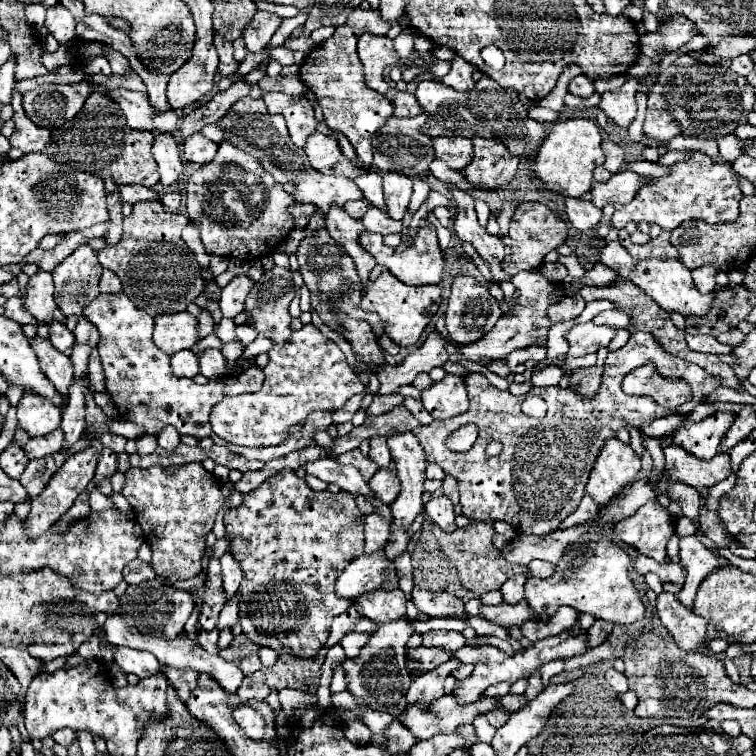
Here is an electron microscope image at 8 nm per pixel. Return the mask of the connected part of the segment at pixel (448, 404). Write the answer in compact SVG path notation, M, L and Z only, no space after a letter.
M447 373L443 381L437 381L425 389L421 393L421 401L435 419L449 419L469 409L465 383L459 375L451 373Z

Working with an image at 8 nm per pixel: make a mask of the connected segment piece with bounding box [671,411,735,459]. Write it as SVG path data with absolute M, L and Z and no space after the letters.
M717 411L697 423L687 421L673 431L673 445L685 449L699 459L711 459L717 453L719 441L729 429L729 423L733 421L733 415L735 413L729 411Z

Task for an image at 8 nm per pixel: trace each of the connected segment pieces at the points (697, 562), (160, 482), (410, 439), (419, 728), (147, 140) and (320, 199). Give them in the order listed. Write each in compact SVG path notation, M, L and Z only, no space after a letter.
M697 537L681 539L679 557L681 557L681 563L683 563L687 575L685 575L683 589L677 593L677 599L681 599L681 603L685 603L685 605L691 605L701 579L705 579L705 575L709 571L713 571L713 567L721 567L723 561L721 561L721 557L713 555Z
M187 463L173 469L147 467L129 469L123 487L125 499L135 509L135 521L141 523L147 545L153 551L151 567L157 575L167 575L173 581L195 577L201 569L207 533L215 525L215 517L223 507L223 493L219 479L205 471L201 463Z
M399 431L399 433L393 433L393 435L387 435L387 445L391 449L391 457L395 461L395 467L397 467L397 473L399 473L399 479L401 479L401 493L399 497L389 505L391 507L391 513L393 513L393 533L389 537L389 543L387 543L387 555L389 555L389 567L387 567L387 573L385 573L385 581L383 581L383 589L393 589L397 587L397 577L395 577L395 565L393 565L393 559L403 553L407 549L407 543L409 543L409 535L405 533L405 527L409 527L415 519L417 513L421 513L421 507L423 507L423 501L421 501L421 495L423 495L423 483L425 483L425 453L421 451L421 445L417 441L417 437L411 433L411 431Z
M449 693L429 705L429 711L423 707L407 707L401 715L401 723L417 739L429 739L437 733L453 733L457 725L473 723L475 717L485 715L495 707L501 707L499 697L481 697L477 703L461 705L457 697Z
M91 93L79 111L77 119L51 129L53 143L45 149L45 155L59 163L77 163L85 171L99 175L101 179L113 177L117 185L143 185L153 187L159 181L157 163L151 147L155 135L149 131L133 131L127 127L121 107L103 93Z
M229 111L221 119L217 119L215 125L225 133L225 141L233 143L235 147L247 151L257 161L261 161L265 165L265 171L271 173L275 181L281 183L283 189L289 195L293 195L297 203L313 203L325 215L333 205L343 207L347 201L363 197L363 193L357 189L357 185L351 179L331 177L331 175L327 177L321 175L319 171L313 171L313 167L309 167L305 151L295 147L295 143L291 143L289 139L289 131L283 115L263 115L261 121L259 115L237 115L235 111Z

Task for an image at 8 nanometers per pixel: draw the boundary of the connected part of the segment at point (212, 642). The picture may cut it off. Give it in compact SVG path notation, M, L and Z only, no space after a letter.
M199 629L199 643L203 649L207 649L207 653L211 653L211 655L219 653L217 641L219 641L219 629L213 629L213 631Z

